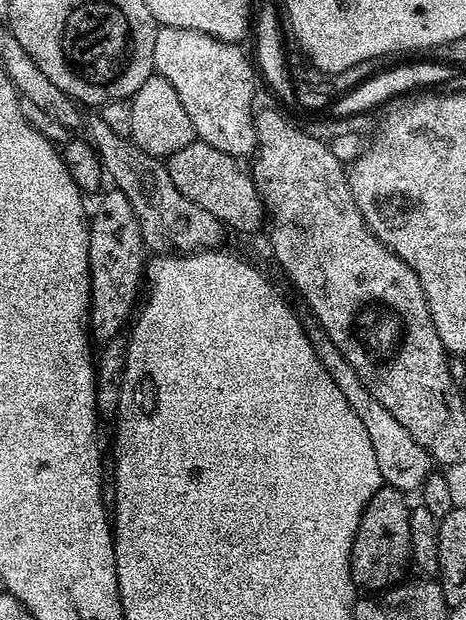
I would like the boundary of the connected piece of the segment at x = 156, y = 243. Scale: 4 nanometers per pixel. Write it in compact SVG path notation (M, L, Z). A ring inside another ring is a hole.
M101 118L88 124L89 139L92 141L107 177L114 179L113 187L130 199L136 218L139 219L145 247L154 254L189 254L199 250L214 250L222 240L224 226L215 216L208 214L204 206L196 206L176 186L170 177L165 159L140 150L134 141L116 134Z

